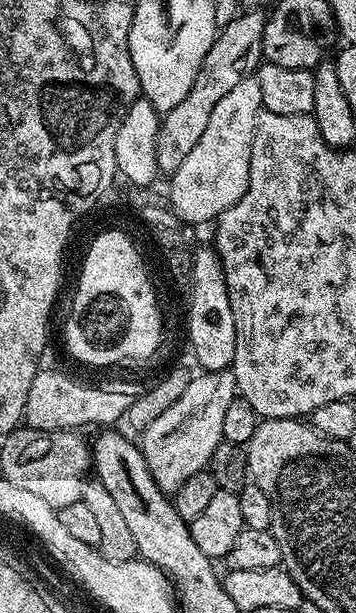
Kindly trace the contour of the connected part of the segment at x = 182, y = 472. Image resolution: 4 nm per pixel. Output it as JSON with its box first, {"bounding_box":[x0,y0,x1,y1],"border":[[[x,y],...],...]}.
{"bounding_box":[140,372,236,495],"border":[[[203,372],[188,383],[184,395],[156,419],[147,429],[141,430],[140,448],[148,463],[152,479],[170,495],[177,491],[192,475],[203,472],[210,464],[210,456],[222,440],[224,410],[236,396],[233,372]]]}

